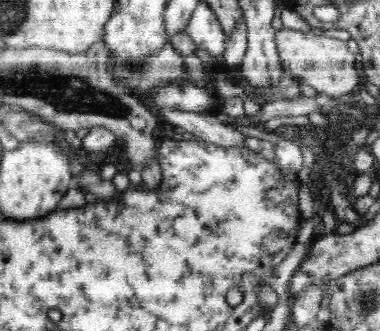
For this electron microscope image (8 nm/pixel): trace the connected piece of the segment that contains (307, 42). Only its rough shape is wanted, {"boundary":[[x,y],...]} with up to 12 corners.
{"boundary":[[282,28],[285,70],[338,97],[364,79],[347,41]]}

